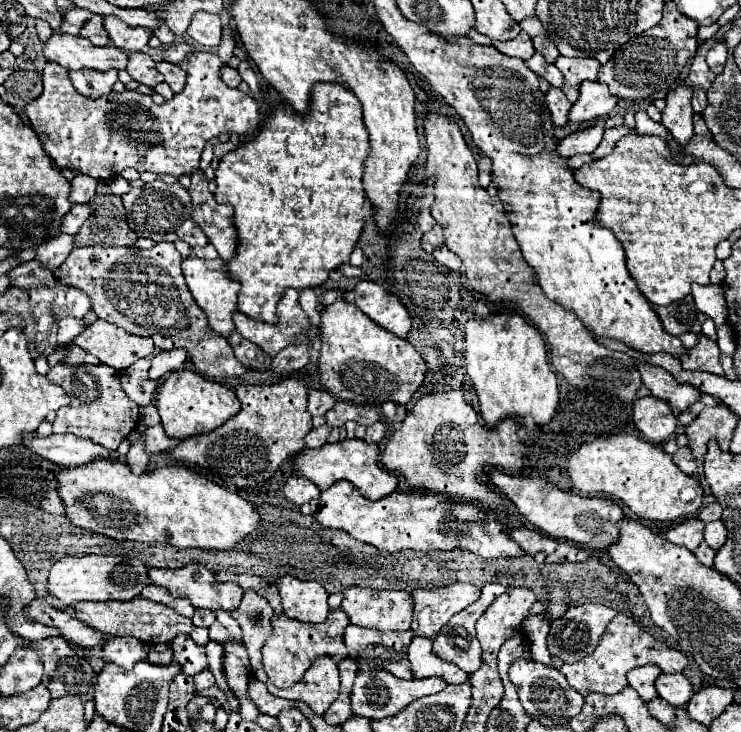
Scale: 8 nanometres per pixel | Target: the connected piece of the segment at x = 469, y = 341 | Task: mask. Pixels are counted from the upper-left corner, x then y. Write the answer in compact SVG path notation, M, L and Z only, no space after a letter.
M507 309L489 319L469 319L465 323L465 359L487 427L515 415L531 415L537 425L547 425L553 419L559 405L557 377L547 363L541 333L519 313Z

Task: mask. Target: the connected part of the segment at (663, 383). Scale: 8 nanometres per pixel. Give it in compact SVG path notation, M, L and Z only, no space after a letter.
M639 363L639 373L643 379L643 385L661 401L667 401L675 413L687 411L703 393L695 389L689 383L679 383L671 373L667 373L663 367L655 367L649 363Z

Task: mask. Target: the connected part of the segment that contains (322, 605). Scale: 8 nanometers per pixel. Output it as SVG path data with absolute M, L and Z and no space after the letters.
M283 575L275 585L281 593L287 617L309 623L323 623L327 619L329 593L317 581L299 581L291 575Z

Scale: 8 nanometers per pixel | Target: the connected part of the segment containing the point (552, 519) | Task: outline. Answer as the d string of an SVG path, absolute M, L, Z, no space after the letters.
M487 469L487 475L493 485L497 485L503 493L509 495L509 499L517 505L519 513L527 517L527 521L531 521L535 527L545 531L549 537L569 539L581 547L591 549L609 549L613 541L619 541L619 523L625 519L625 515L615 501L601 497L581 497L575 493L561 491L549 483L543 485L541 479L513 477L493 469Z

